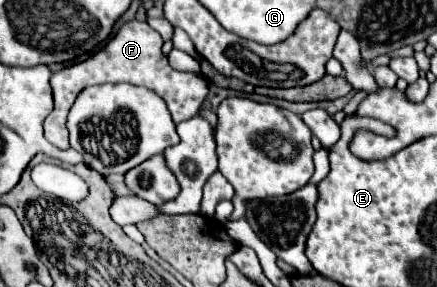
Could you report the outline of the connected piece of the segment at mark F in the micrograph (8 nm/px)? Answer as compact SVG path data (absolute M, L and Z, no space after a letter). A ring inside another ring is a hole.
M129 21L125 23L119 33L93 57L89 57L83 63L75 63L71 67L65 67L51 77L51 87L53 87L53 99L55 99L55 109L53 113L45 119L45 137L49 143L53 143L59 149L69 149L69 137L67 137L67 115L69 109L73 107L73 101L77 95L91 85L99 83L131 83L131 85L141 85L151 91L155 91L169 107L169 113L175 123L181 123L185 119L191 119L197 115L203 99L209 93L209 83L203 75L197 73L183 73L177 71L169 65L167 57L161 51L163 39L161 35L149 27L149 23L141 21Z

